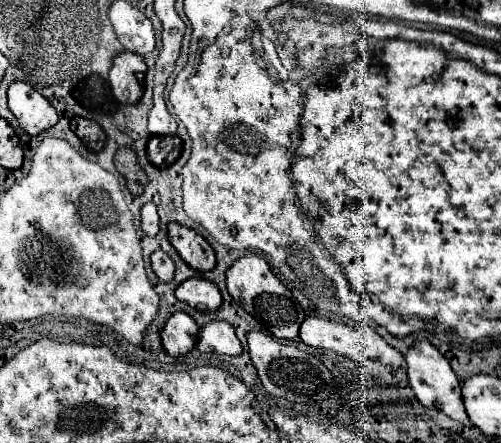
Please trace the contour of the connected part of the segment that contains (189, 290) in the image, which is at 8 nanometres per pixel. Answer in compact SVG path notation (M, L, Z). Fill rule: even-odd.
M193 277L183 281L175 289L175 297L189 307L201 309L201 311L217 311L221 305L221 293L215 287L215 283L203 279L203 277Z

